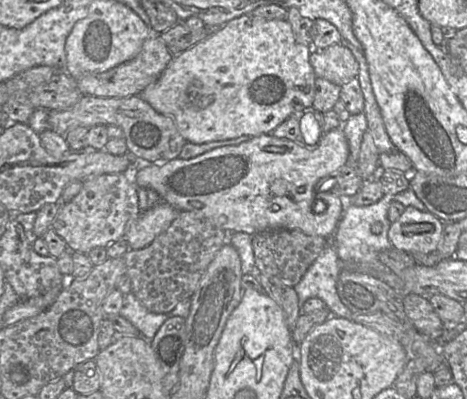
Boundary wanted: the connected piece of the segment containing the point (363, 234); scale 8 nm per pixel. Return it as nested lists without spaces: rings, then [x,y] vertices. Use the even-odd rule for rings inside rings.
[[[409,187],[407,190],[403,191],[403,192],[400,192],[398,194],[385,194],[378,202],[374,203],[374,204],[371,204],[371,205],[367,205],[367,206],[355,206],[355,205],[352,205],[350,204],[350,198],[348,198],[349,196],[341,196],[340,199],[341,199],[341,202],[342,202],[342,207],[343,207],[343,215],[337,225],[337,228],[333,234],[333,245],[328,245],[328,246],[333,246],[334,249],[336,250],[337,252],[337,255],[339,257],[339,259],[343,262],[343,267],[344,269],[349,269],[351,271],[354,271],[354,272],[359,272],[359,273],[362,273],[362,274],[368,274],[372,277],[379,277],[380,275],[382,275],[383,272],[392,272],[388,267],[386,267],[383,263],[381,263],[381,261],[379,260],[379,253],[383,250],[387,250],[387,249],[390,249],[391,247],[393,247],[388,239],[388,231],[389,231],[389,227],[390,225],[392,224],[389,220],[388,220],[388,217],[387,217],[387,214],[388,214],[388,208],[389,208],[389,205],[392,201],[398,201],[400,202],[401,204],[403,204],[405,207],[407,206],[413,206],[415,207],[416,209],[418,209],[419,211],[421,212],[424,212],[424,211],[428,211],[426,206],[422,203],[421,200],[419,200],[419,198],[416,196],[416,194],[414,193],[413,189],[411,187]],[[376,222],[379,222],[382,224],[382,230],[379,234],[373,234],[371,232],[371,226],[376,223]]]

